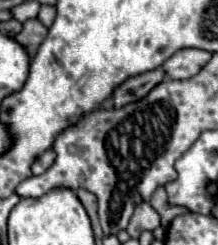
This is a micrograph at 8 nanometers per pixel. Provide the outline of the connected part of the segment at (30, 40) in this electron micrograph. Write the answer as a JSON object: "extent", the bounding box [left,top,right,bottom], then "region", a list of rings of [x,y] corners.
{"extent":[17,18,47,56],"region":[[[33,18],[33,20],[23,22],[23,30],[17,36],[17,42],[21,42],[23,46],[27,46],[29,56],[33,56],[45,36],[47,36],[47,28],[37,18]]]}

